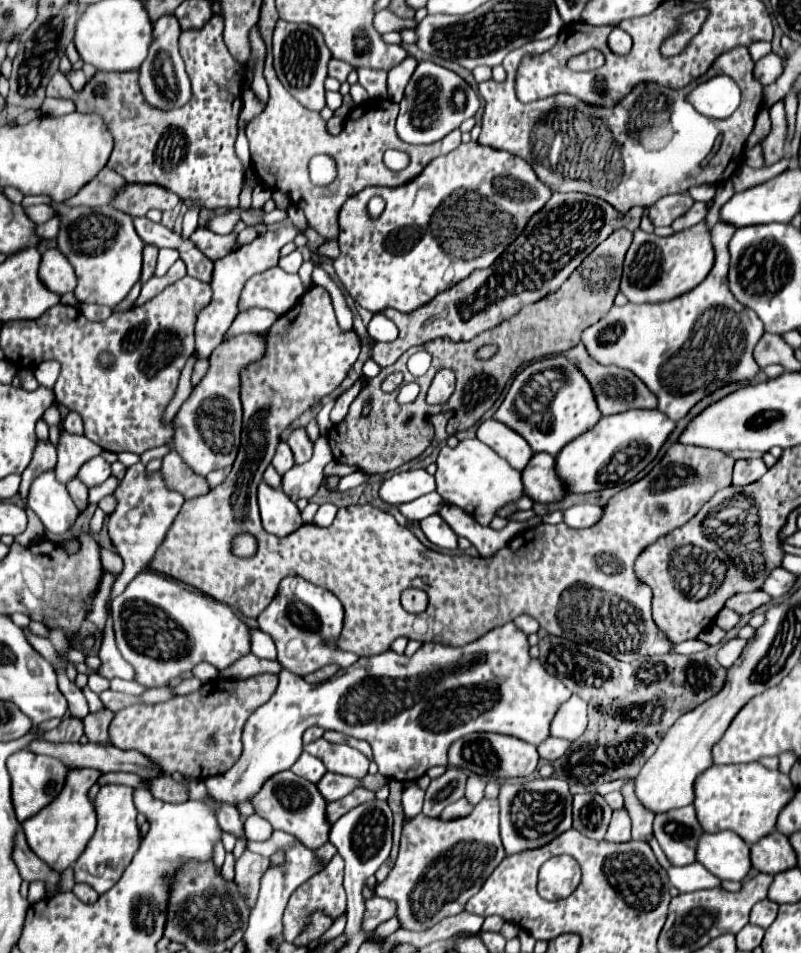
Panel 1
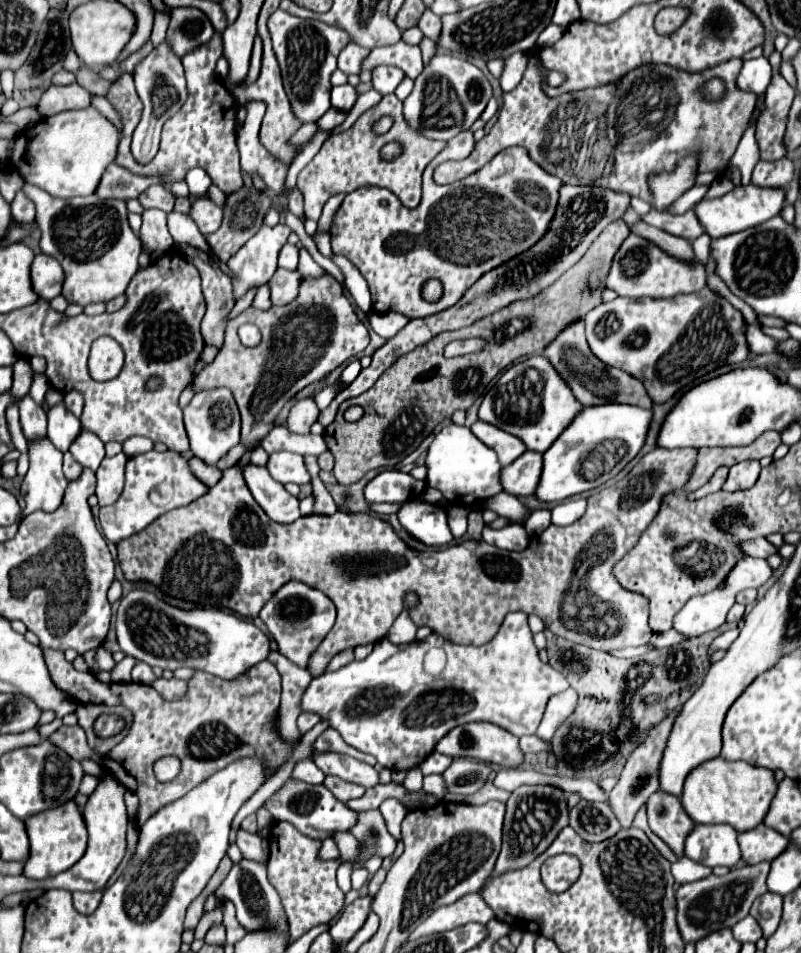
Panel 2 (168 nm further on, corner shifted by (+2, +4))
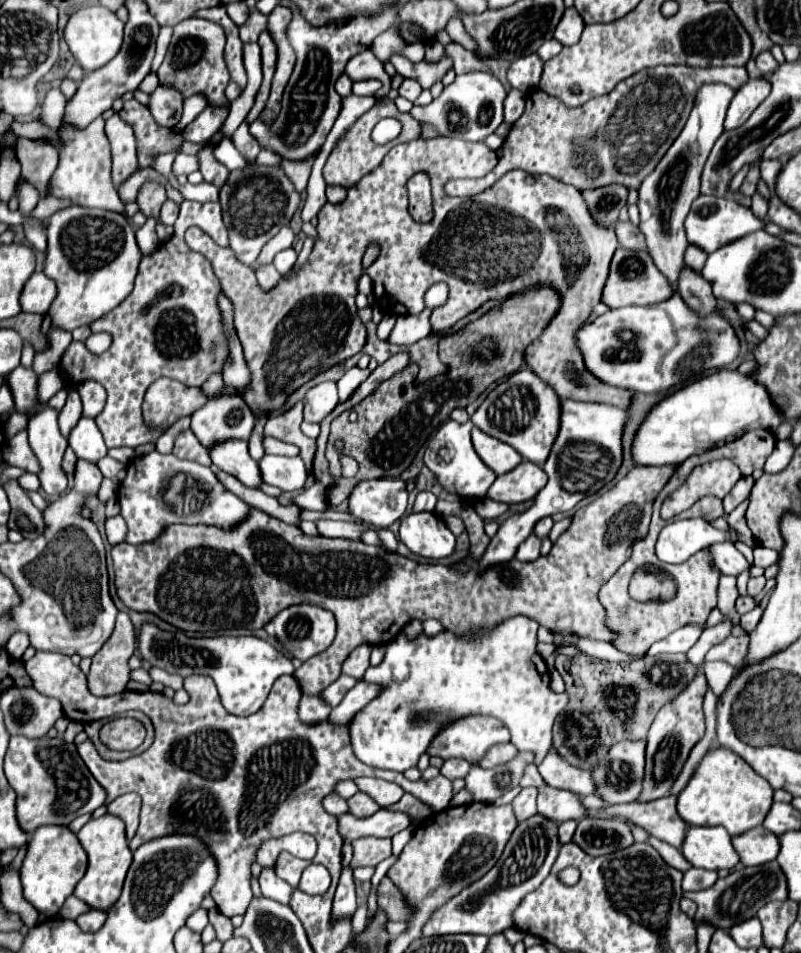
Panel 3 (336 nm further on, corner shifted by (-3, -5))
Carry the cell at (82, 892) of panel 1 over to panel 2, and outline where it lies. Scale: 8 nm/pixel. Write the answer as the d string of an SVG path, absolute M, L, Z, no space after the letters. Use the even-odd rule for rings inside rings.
M74 892L74 908L80 914L88 916L88 914L92 914L98 908L100 898L102 898L102 892L90 892L90 894L86 894L86 892Z

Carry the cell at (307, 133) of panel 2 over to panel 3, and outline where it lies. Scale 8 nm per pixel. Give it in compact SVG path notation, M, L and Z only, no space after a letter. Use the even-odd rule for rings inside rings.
M262 149L258 154L255 163L258 165L262 165L262 164L271 165L271 164L279 163L280 161L281 161L281 157L276 153L267 149Z

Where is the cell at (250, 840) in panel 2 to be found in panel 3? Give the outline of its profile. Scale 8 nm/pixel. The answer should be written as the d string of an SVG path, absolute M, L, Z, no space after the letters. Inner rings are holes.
M263 867L261 875L259 875L259 885L261 885L261 893L265 897L271 897L271 899L285 903L285 905L289 903L289 895L293 889L283 879L279 879L275 875L273 867Z

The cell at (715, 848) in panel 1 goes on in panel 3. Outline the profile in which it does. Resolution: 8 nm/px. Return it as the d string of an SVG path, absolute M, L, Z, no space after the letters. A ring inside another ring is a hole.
M691 827L681 853L693 867L711 871L733 869L739 863L731 835L723 827Z

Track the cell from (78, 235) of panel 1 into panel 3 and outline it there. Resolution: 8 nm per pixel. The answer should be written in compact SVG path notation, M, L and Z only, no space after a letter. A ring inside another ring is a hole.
M69 205L47 219L45 275L57 281L57 297L49 315L53 325L73 331L105 317L131 291L143 253L135 241L135 227L123 213Z

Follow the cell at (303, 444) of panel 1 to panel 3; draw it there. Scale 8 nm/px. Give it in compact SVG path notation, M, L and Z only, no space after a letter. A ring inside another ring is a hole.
M321 383L313 387L305 397L305 409L303 409L303 421L307 423L321 423L329 411L333 411L339 403L337 397L337 385L335 383Z

